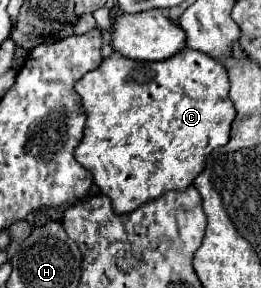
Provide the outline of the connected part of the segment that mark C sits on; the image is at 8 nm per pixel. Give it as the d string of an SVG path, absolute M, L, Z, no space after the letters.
M185 48L181 52L177 52L175 56L161 60L161 62L143 62L143 60L129 60L117 52L113 52L109 58L103 58L101 66L93 72L87 72L77 84L75 84L75 92L79 94L87 120L85 120L85 130L83 130L83 138L81 144L77 146L75 152L75 160L87 168L93 174L93 182L99 186L99 190L109 196L109 200L113 202L113 210L117 210L117 214L129 214L131 210L137 210L139 206L143 206L145 202L159 198L161 194L169 192L169 190L185 190L193 184L193 180L201 174L201 170L205 168L205 160L207 156L219 148L225 146L229 142L229 130L231 130L231 122L235 118L235 106L233 102L229 102L229 78L227 78L227 70L221 62L217 62L215 58L209 58L209 54L199 52L199 50L191 50Z

